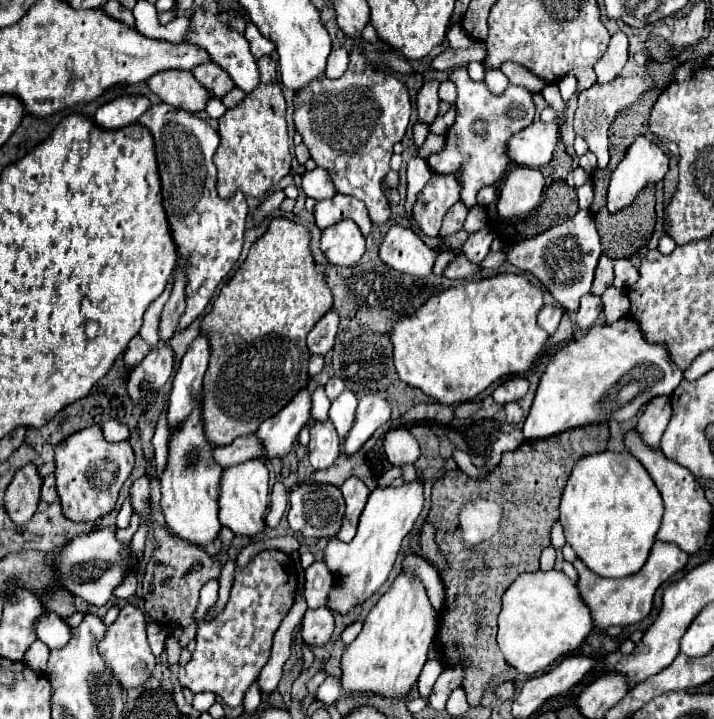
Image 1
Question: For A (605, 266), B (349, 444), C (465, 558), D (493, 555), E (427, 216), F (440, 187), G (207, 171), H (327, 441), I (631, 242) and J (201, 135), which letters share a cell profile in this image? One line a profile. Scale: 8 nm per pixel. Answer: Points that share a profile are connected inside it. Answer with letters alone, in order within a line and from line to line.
A
B
C D
E F
G J
H
I

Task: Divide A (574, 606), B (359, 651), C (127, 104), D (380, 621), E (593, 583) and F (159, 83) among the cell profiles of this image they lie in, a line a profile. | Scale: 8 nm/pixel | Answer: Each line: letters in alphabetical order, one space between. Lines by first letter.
A
B D
C
E
F

